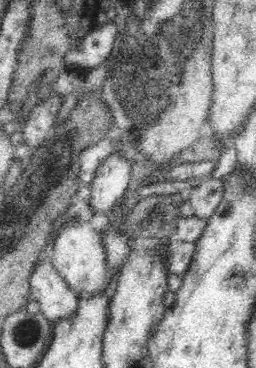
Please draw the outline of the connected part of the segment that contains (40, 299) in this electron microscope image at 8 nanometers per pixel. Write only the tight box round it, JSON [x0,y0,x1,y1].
[30,258,79,324]

